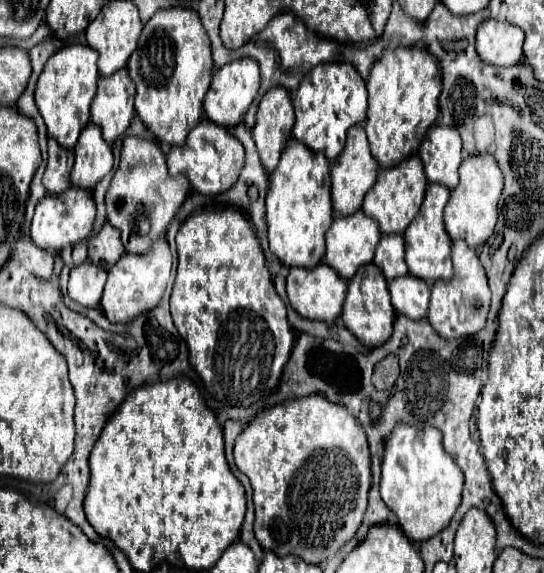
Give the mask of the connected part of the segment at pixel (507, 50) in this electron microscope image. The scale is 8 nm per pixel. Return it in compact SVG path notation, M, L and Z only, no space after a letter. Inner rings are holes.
M486 19L476 31L476 51L480 59L494 67L510 67L520 63L524 31L508 21Z

